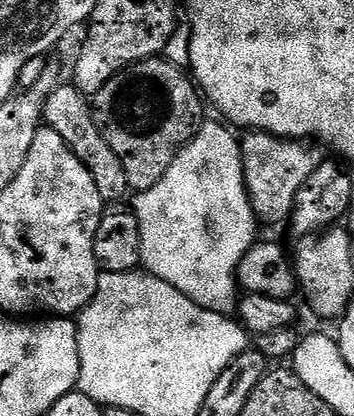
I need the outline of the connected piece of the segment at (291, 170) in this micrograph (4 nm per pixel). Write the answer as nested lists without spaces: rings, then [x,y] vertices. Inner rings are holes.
[[[247,131],[244,134],[239,145],[249,207],[264,226],[279,225],[282,221],[284,224],[295,206],[297,191],[301,191],[301,187],[305,187],[305,179],[313,175],[317,158],[299,139],[277,137],[274,133],[262,131]]]

